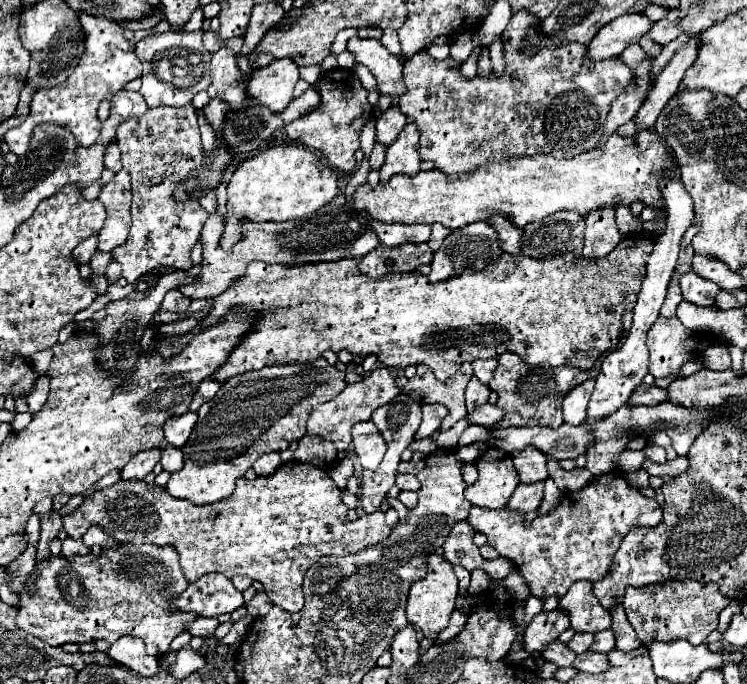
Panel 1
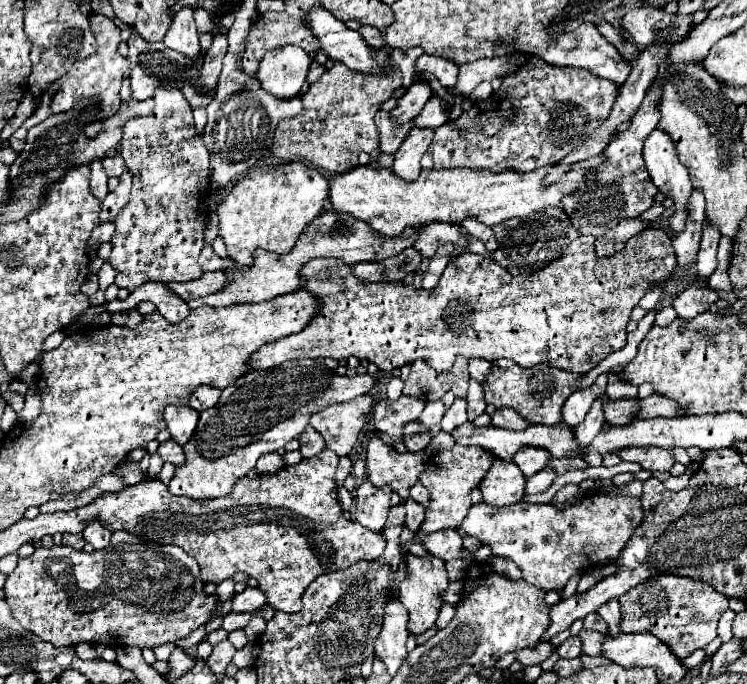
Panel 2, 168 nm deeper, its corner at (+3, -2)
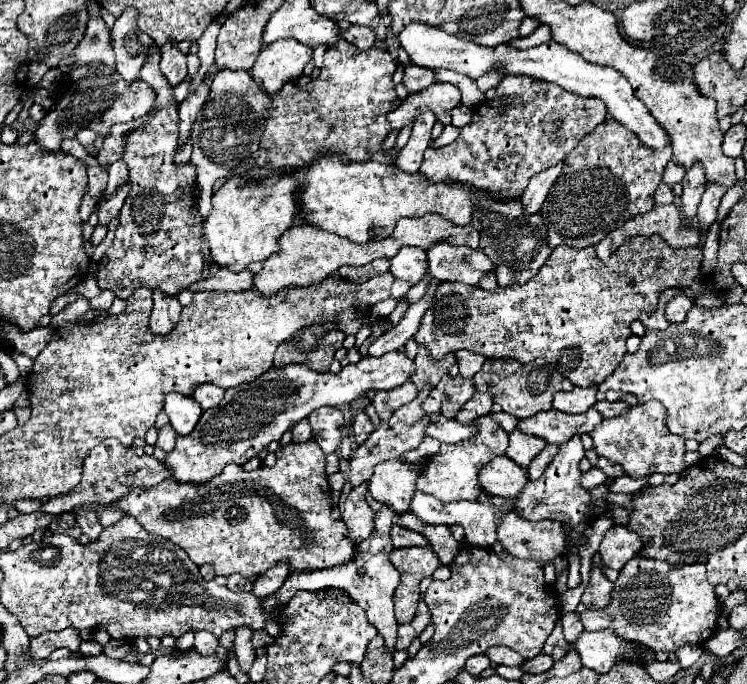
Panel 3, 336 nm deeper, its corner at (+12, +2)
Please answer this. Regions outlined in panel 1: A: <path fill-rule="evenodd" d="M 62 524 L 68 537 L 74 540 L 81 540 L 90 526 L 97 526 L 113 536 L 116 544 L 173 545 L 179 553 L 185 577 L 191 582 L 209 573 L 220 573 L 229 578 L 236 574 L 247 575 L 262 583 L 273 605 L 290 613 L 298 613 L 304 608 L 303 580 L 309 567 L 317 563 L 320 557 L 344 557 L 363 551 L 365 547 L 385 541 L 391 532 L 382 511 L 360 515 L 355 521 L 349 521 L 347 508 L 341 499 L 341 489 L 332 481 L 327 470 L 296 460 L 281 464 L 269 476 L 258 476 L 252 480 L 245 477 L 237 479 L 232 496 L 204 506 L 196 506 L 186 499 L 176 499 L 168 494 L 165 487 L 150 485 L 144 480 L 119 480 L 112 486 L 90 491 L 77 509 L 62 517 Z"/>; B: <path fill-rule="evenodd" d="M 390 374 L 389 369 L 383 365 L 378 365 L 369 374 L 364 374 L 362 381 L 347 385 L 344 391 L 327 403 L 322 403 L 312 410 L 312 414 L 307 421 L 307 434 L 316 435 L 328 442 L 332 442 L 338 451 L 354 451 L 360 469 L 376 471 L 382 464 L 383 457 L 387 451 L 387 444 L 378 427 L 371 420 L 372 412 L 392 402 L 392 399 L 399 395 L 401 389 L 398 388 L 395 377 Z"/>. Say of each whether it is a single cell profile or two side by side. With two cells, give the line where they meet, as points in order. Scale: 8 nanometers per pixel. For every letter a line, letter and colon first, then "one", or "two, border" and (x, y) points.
A: one
B: two, border (370, 420), (356, 422), (352, 426), (350, 431), (352, 437), (351, 449)

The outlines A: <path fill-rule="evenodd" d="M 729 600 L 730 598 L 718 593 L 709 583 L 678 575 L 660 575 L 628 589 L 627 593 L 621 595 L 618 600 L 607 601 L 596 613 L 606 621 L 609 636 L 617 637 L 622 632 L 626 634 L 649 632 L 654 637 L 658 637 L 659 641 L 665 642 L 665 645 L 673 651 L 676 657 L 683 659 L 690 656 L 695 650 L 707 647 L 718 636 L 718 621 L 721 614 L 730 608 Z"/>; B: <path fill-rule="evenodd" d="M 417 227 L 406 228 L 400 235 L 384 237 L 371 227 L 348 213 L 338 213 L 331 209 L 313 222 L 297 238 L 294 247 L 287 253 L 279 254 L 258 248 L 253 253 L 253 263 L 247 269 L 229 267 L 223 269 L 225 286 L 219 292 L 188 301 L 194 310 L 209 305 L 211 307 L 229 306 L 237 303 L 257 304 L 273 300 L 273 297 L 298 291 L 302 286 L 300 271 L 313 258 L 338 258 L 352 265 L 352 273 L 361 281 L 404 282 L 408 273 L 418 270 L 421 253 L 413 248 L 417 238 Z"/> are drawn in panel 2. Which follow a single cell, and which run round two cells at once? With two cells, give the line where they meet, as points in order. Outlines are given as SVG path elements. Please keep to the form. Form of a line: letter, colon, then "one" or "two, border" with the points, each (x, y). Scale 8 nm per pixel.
A: two, border (618, 599), (621, 615), (619, 627), (622, 631)
B: two, border (411, 246), (407, 246), (394, 255), (380, 260), (365, 260), (352, 265)

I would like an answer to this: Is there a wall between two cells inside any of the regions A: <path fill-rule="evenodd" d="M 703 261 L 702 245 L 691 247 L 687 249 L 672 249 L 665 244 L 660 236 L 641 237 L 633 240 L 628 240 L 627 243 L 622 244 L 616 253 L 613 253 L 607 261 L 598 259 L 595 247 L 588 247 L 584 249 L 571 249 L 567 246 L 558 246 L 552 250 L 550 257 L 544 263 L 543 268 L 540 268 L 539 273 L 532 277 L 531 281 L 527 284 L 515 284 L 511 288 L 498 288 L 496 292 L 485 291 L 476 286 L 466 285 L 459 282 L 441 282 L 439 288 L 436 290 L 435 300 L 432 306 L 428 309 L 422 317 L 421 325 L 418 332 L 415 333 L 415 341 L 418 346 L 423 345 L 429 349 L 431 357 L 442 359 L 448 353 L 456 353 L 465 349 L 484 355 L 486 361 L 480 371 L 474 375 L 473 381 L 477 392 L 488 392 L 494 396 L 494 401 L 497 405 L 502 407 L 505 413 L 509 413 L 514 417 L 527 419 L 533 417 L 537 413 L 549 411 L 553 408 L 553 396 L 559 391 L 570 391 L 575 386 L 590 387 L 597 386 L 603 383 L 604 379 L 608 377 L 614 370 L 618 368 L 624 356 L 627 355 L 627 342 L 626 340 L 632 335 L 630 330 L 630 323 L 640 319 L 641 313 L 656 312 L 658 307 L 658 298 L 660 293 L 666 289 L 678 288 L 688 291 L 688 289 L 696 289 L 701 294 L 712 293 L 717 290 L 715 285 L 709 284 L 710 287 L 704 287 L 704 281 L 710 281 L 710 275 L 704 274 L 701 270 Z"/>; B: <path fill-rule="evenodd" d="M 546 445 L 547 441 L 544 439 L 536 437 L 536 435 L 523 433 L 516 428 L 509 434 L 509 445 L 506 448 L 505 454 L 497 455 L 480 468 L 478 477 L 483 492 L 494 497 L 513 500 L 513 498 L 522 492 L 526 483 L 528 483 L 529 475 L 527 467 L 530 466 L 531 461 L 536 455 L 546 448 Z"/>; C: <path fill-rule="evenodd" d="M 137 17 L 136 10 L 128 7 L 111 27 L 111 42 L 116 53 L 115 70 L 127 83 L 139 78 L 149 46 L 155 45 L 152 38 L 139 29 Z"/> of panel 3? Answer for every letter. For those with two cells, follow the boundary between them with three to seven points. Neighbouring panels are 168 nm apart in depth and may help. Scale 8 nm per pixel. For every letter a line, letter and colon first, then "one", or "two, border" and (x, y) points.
A: two, border (487, 358), (509, 357), (525, 363), (535, 358), (543, 357), (575, 385)
B: two, border (504, 454), (515, 461), (526, 469)
C: one

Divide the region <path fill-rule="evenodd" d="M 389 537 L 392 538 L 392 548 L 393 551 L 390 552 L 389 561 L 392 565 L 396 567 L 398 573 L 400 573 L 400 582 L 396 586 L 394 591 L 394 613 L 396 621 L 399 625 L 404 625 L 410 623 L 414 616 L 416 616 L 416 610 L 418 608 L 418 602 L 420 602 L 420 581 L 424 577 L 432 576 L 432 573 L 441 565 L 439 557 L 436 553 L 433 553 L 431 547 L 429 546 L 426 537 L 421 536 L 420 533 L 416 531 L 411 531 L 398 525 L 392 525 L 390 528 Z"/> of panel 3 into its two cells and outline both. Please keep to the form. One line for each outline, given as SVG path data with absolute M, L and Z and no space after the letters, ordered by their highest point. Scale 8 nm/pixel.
M397 523L390 528L389 537L392 538L393 549L429 546L426 537L421 536L421 534L416 531L402 527Z
M430 546L393 549L389 561L400 573L400 582L394 591L394 613L399 625L410 623L420 602L420 581L441 565Z

